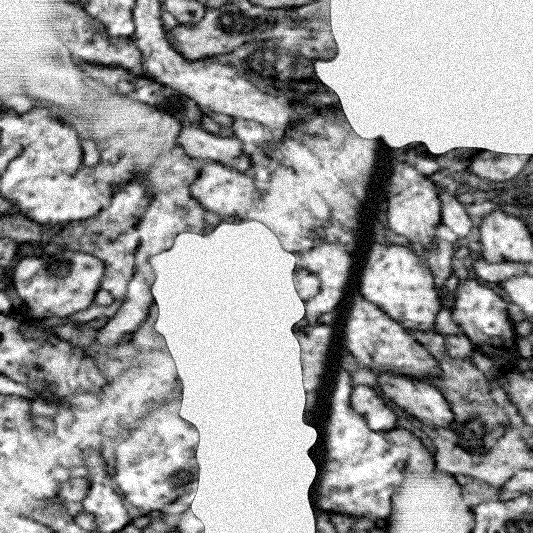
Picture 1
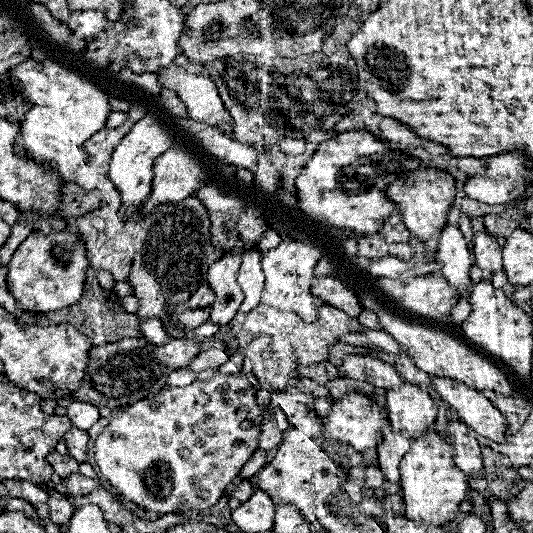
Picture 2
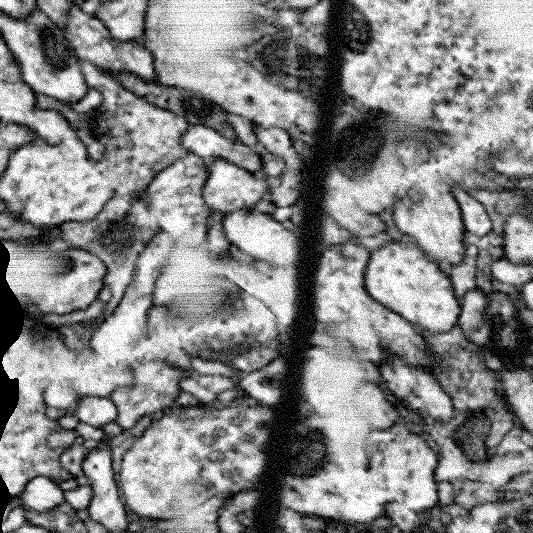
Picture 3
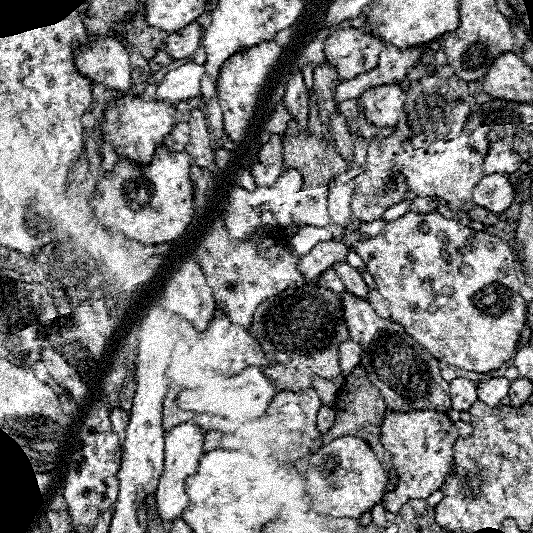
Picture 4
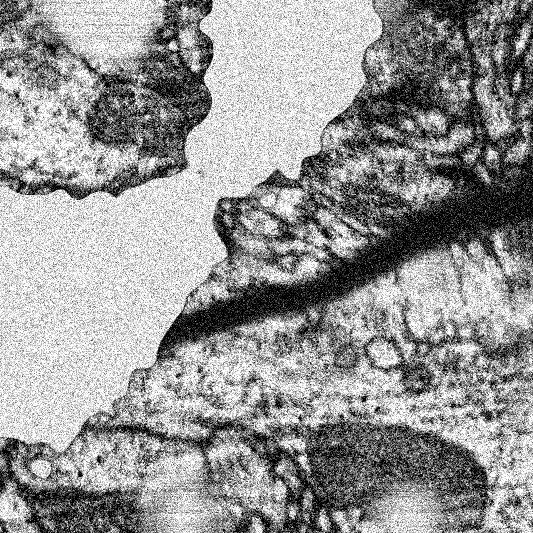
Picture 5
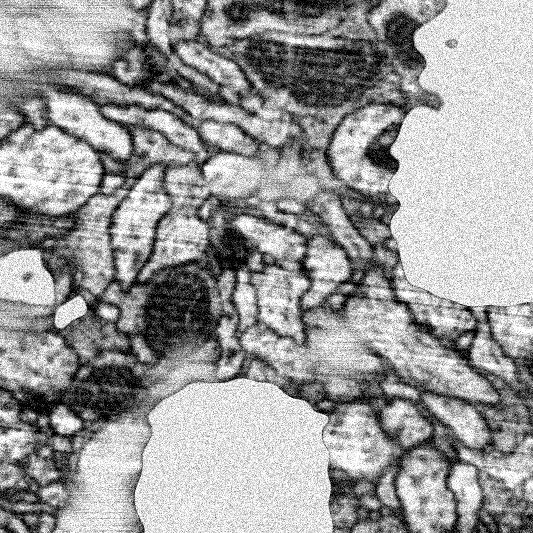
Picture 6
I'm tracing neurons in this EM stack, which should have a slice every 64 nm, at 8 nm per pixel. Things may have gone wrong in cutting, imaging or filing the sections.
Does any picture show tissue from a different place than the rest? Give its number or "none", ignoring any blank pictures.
5

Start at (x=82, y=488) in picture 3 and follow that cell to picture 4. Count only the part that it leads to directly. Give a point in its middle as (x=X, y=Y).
(x=528, y=364)

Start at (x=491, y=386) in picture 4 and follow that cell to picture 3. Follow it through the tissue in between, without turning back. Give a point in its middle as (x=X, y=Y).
(x=87, y=432)

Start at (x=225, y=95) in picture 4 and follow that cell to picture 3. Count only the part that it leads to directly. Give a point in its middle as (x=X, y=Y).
(x=402, y=279)

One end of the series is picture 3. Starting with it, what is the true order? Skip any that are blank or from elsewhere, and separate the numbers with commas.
3, 1, 6, 2, 4

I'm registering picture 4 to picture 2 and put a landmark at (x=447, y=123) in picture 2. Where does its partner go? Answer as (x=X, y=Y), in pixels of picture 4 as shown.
(x=59, y=121)

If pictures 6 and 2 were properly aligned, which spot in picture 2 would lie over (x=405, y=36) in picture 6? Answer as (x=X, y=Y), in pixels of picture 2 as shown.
(x=380, y=58)

